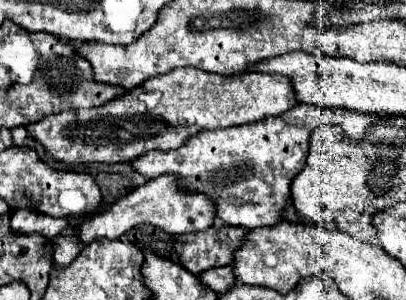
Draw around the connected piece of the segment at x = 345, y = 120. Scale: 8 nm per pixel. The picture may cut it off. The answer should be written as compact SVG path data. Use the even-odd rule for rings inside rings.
M296 105L290 111L278 115L278 117L266 117L258 123L230 127L230 129L218 129L218 131L204 131L202 135L190 137L180 149L174 151L150 151L138 159L132 159L130 165L134 171L144 175L148 181L156 179L160 175L176 175L178 183L186 187L188 191L200 191L206 197L210 197L216 205L216 219L220 219L224 225L242 227L242 229L256 229L264 225L276 225L280 217L280 211L284 209L284 203L290 197L290 181L304 169L304 159L308 157L310 149L310 137L314 129L324 125L338 125L342 131L358 141L362 135L366 135L372 129L372 123L380 119L380 115L364 115L354 113L348 109L320 109L310 105Z

